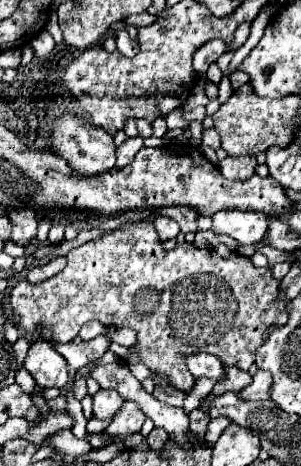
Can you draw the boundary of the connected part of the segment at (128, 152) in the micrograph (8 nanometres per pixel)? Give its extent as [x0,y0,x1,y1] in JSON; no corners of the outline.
[117,138,143,166]

